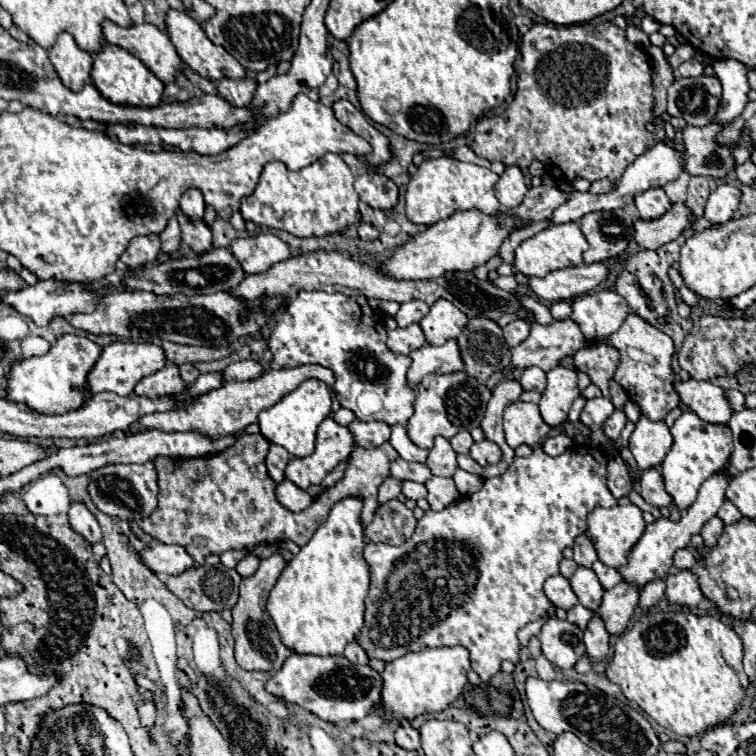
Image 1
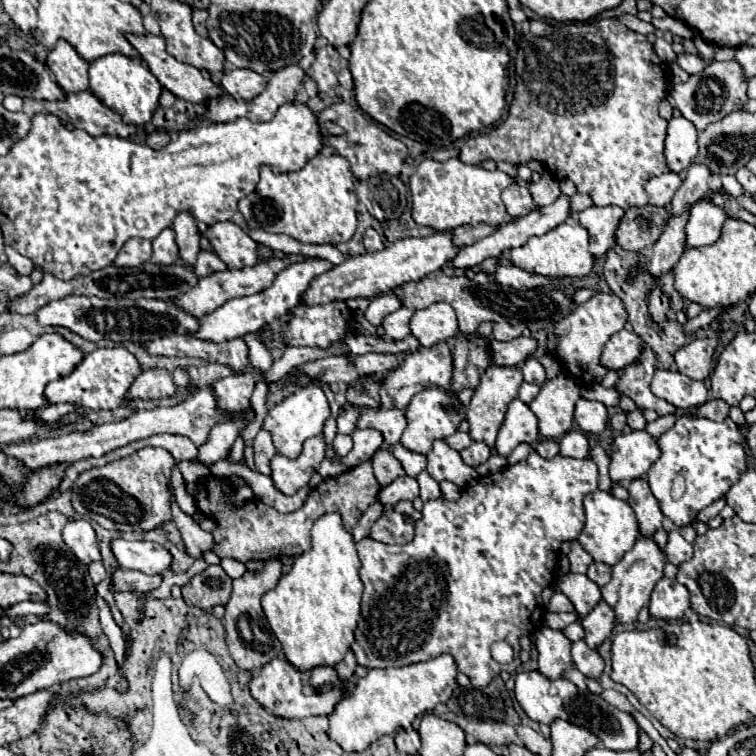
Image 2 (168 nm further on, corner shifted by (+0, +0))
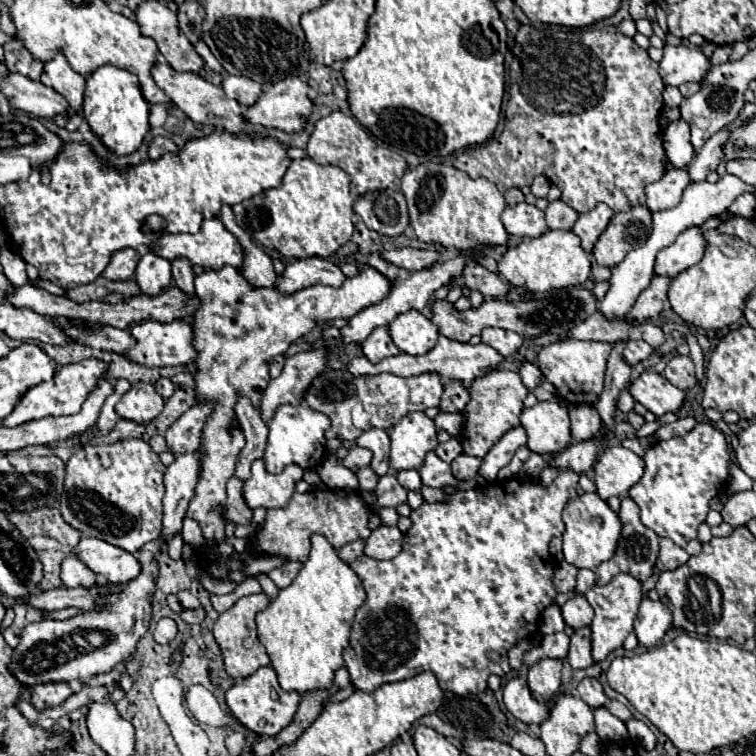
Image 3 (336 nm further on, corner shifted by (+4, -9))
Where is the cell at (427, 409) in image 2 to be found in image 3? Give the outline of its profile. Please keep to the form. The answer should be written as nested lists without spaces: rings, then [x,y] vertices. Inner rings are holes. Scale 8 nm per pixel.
[[[412,411],[400,419],[398,425],[390,429],[390,467],[400,469],[420,469],[428,451],[438,445],[438,427],[424,411]]]

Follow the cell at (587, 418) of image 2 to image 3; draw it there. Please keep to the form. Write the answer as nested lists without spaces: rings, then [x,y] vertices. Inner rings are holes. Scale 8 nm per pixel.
[[[570,405],[568,409],[572,421],[572,439],[588,441],[600,433],[602,421],[594,405]]]

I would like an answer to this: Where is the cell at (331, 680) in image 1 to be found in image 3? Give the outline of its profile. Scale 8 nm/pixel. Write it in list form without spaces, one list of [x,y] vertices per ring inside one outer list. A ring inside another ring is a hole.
[[[260,667],[250,677],[238,681],[232,689],[226,691],[226,703],[230,713],[250,731],[258,735],[278,735],[284,727],[288,727],[298,711],[302,695],[296,691],[282,691],[278,685],[276,671],[272,667]]]

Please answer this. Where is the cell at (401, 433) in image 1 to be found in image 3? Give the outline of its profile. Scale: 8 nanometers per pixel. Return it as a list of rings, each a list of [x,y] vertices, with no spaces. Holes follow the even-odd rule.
[[[404,469],[404,471],[400,471],[400,473],[396,473],[396,477],[398,477],[398,481],[400,481],[400,485],[404,487],[404,489],[414,489],[414,491],[418,491],[420,487],[422,487],[422,481],[420,481],[420,475],[418,475],[418,471],[414,471],[414,469]]]

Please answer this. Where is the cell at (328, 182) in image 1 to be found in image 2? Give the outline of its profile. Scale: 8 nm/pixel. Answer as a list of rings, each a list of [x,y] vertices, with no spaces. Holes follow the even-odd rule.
[[[316,154],[298,172],[286,172],[276,176],[270,168],[262,168],[256,190],[238,202],[238,212],[244,216],[244,222],[252,230],[260,228],[264,232],[288,234],[294,240],[306,244],[340,244],[348,242],[356,232],[356,206],[358,198],[354,192],[354,176],[350,172],[348,160],[344,160],[338,154],[332,156]]]

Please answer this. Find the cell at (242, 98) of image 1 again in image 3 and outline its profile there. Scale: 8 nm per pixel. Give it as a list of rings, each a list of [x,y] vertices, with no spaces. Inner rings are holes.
[[[234,75],[224,77],[222,89],[228,99],[234,99],[244,107],[254,105],[262,93],[262,87],[256,81],[248,79],[248,77],[234,77]]]

